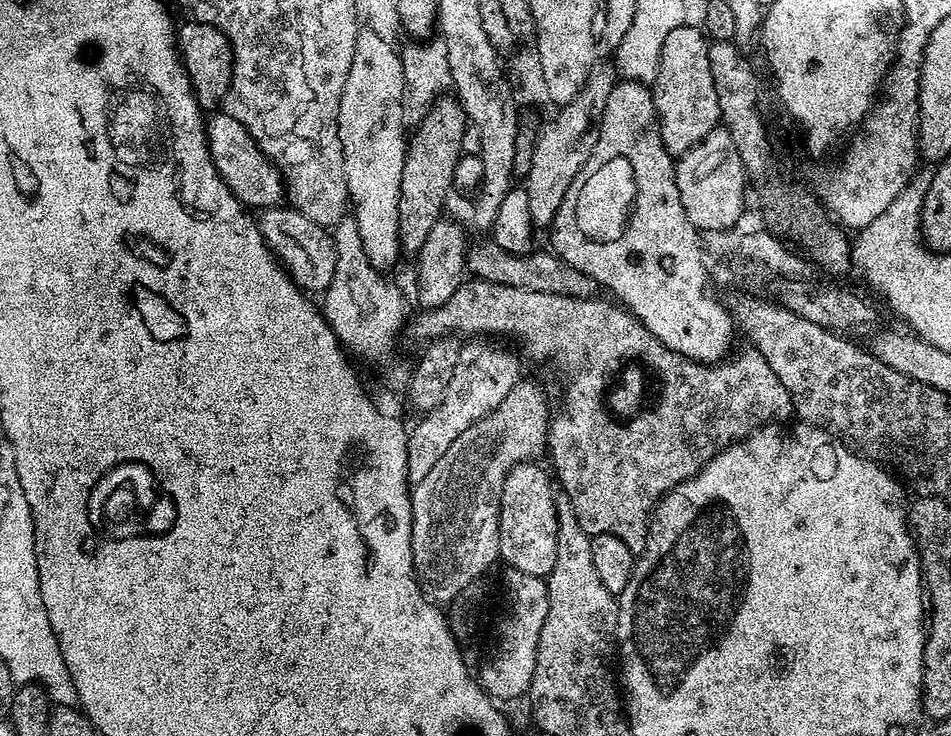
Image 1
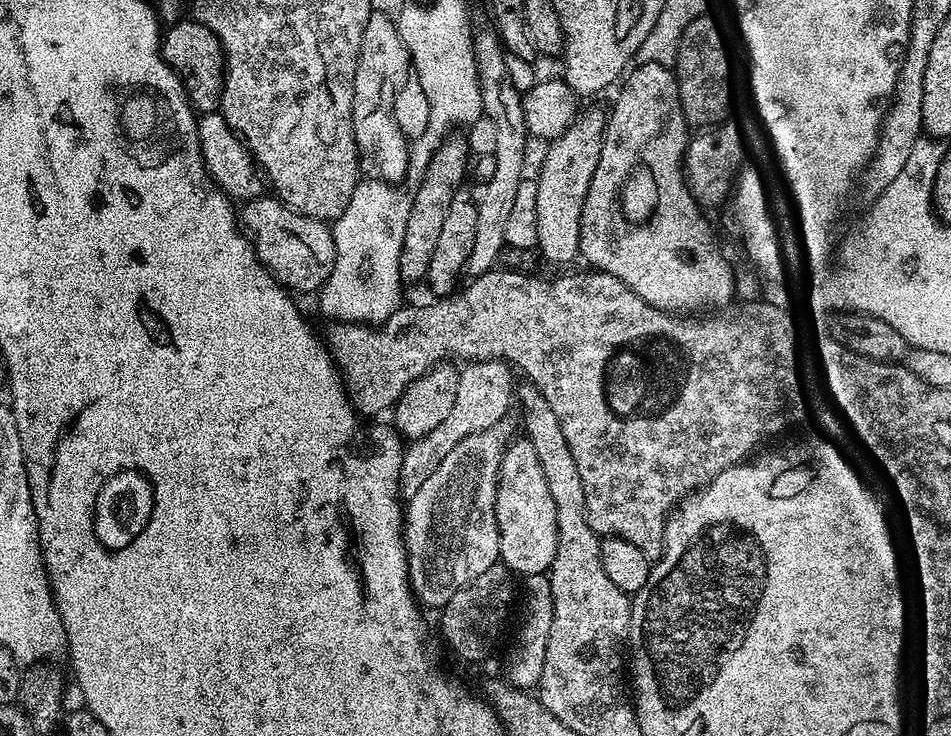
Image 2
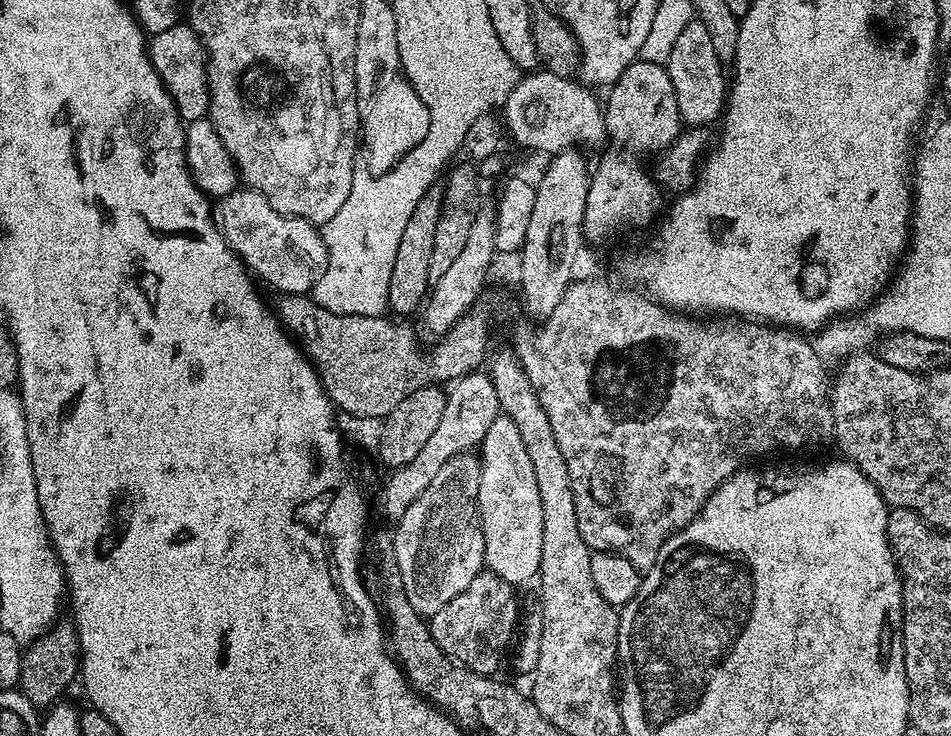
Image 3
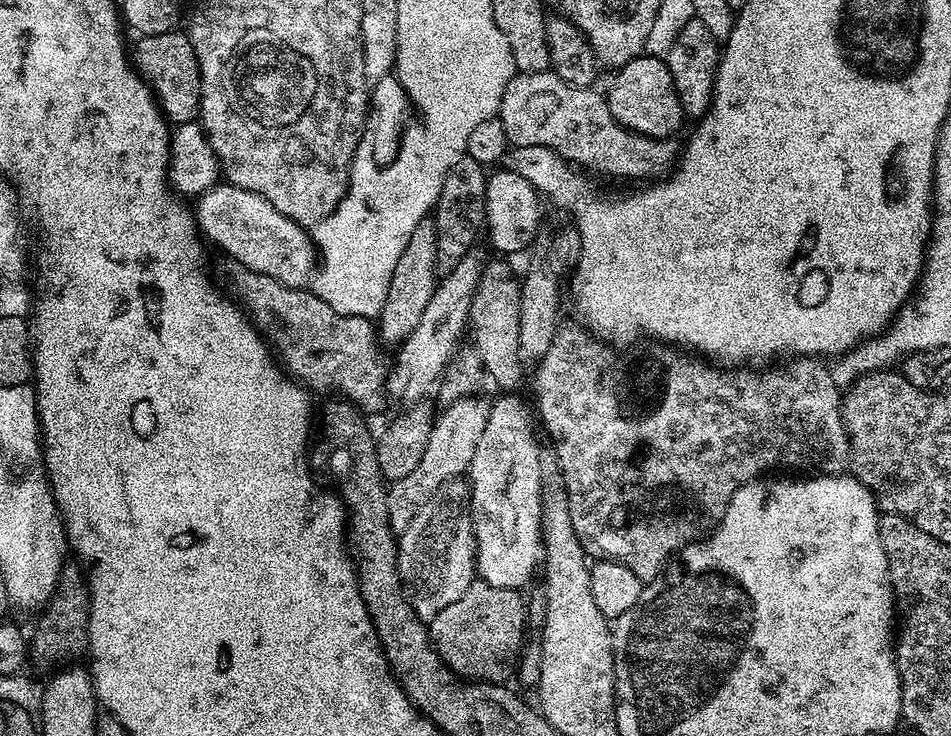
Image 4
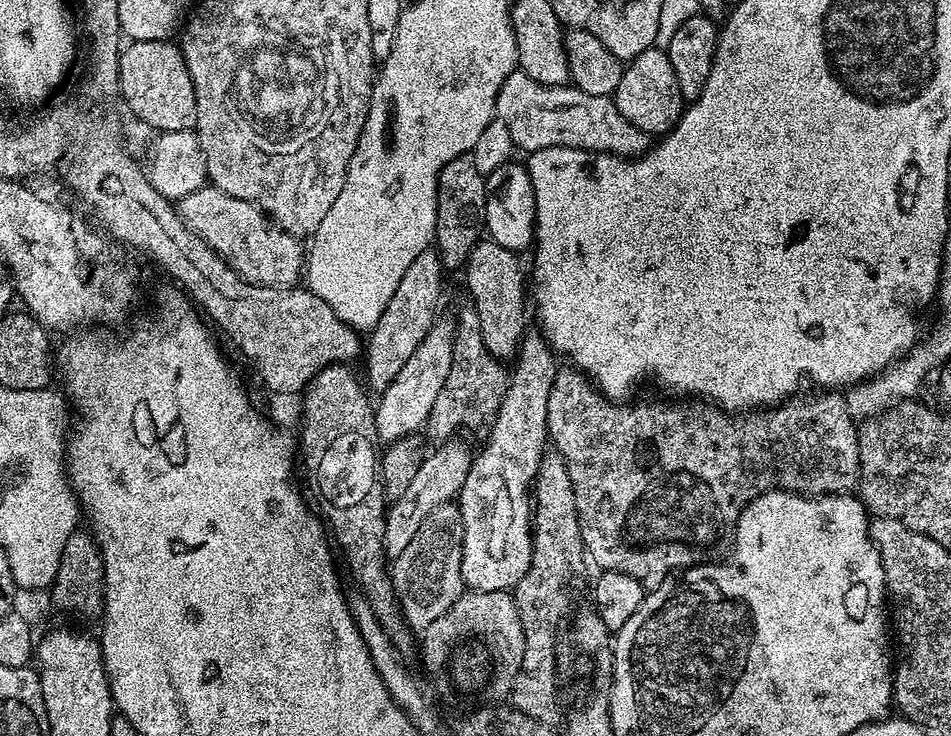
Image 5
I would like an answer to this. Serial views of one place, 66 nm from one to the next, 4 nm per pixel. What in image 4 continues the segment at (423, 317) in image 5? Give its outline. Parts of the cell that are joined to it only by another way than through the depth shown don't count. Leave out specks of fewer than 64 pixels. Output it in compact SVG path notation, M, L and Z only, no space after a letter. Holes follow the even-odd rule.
M426 218L416 227L414 234L410 234L410 242L406 242L406 248L398 258L398 266L394 266L392 271L390 290L386 290L386 302L378 317L378 336L385 345L403 344L404 339L414 330L414 326L418 326L437 283L436 226L431 219Z

